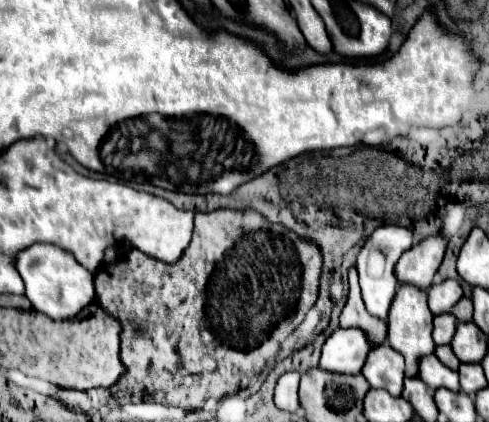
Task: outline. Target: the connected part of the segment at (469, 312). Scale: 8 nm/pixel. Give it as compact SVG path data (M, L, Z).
M463 297L463 299L453 307L453 315L457 317L457 321L473 321L473 303L471 303L471 299Z

